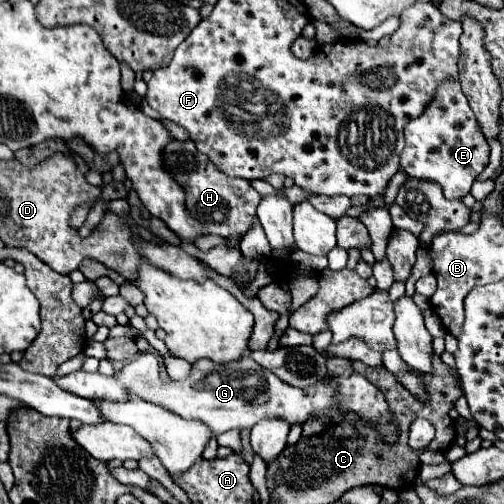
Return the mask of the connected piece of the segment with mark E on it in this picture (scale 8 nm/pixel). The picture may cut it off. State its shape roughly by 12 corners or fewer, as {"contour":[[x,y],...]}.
{"contour":[[448,79],[404,125],[400,171],[462,199],[490,147]]}

